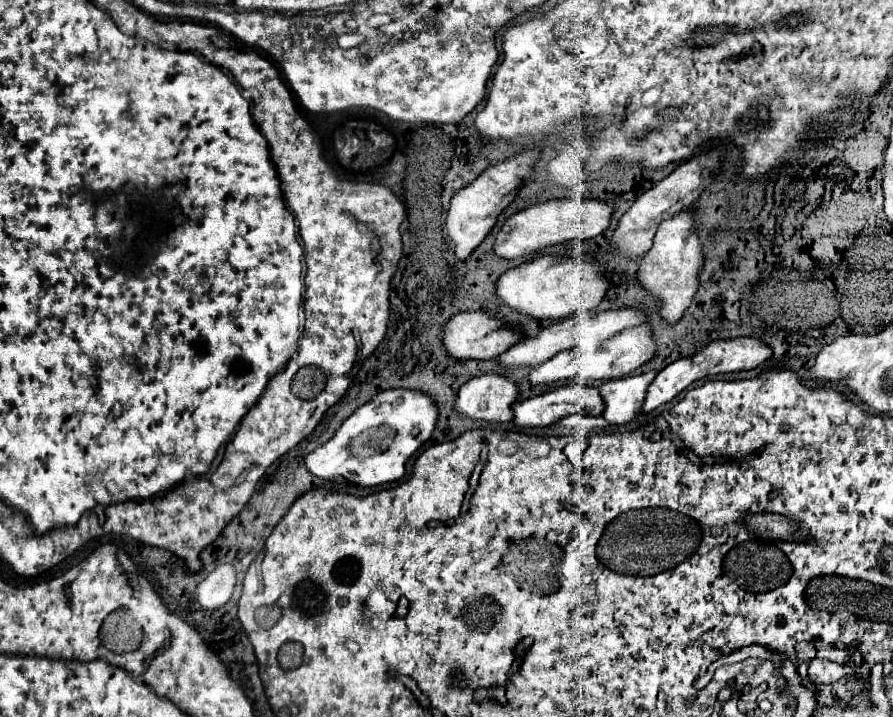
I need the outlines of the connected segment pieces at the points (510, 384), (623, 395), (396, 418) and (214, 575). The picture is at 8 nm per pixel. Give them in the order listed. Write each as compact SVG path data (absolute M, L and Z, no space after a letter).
M481 374L459 390L455 410L473 420L511 422L511 404L519 396L519 384L505 374Z
M651 370L651 372L603 382L599 388L599 392L605 400L603 418L609 424L627 424L637 414L641 414L641 406L645 402L645 392L647 392L649 384L655 380L655 376L657 376L657 372Z
M407 388L379 392L371 402L359 406L335 432L335 436L311 452L305 460L313 476L325 480L347 480L359 486L377 486L405 476L405 464L423 446L437 424L437 406L431 396Z
M219 564L199 586L197 600L205 610L221 608L229 602L235 588L235 568L233 564Z

